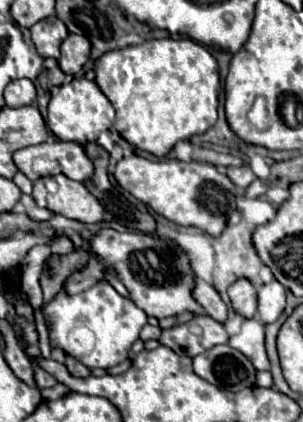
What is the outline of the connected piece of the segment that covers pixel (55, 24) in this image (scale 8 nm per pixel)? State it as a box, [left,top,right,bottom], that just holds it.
[30,17,69,59]

